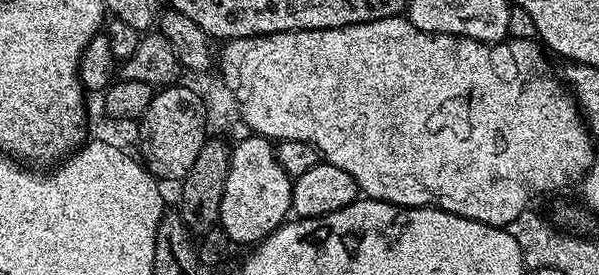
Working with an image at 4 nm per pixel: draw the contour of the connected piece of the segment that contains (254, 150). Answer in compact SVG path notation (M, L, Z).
M246 134L238 145L236 143L233 145L230 153L228 182L224 182L224 198L220 202L220 214L218 215L218 224L226 232L231 245L253 246L268 234L272 234L280 225L285 224L291 215L290 203L294 181L284 170L284 166L280 166L274 150L275 145L266 137L253 134Z

